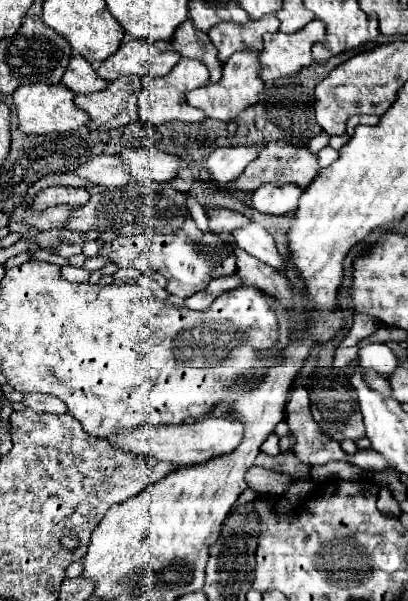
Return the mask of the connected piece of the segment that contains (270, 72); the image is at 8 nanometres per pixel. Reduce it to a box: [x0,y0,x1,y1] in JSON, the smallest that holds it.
[260,20,324,82]

